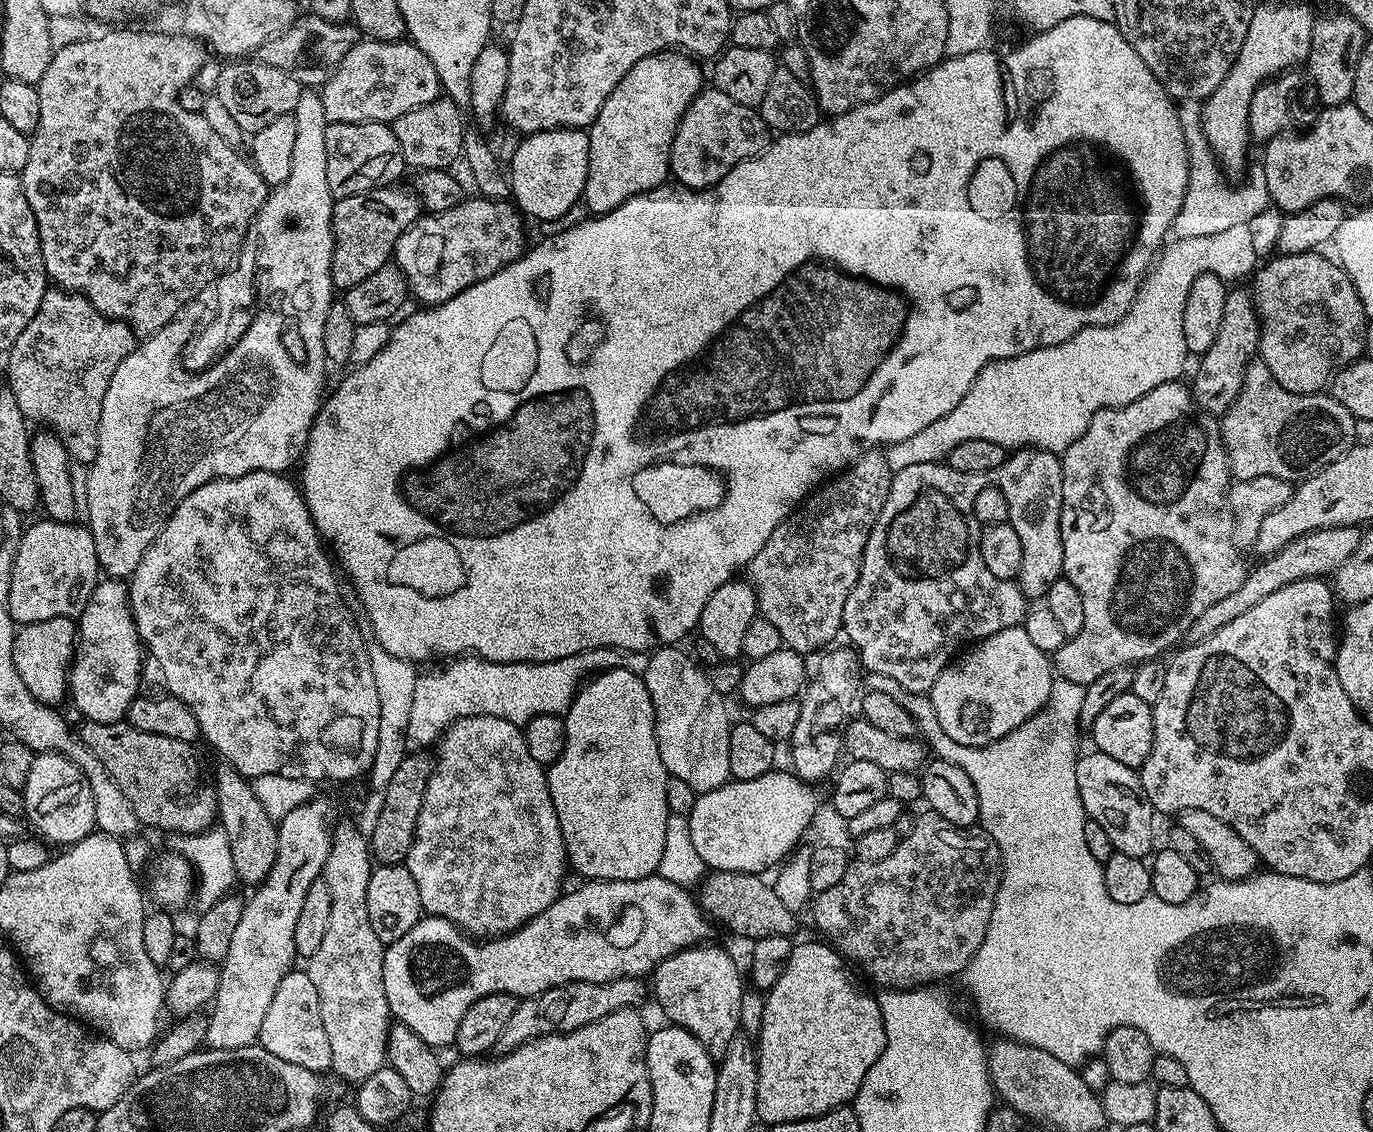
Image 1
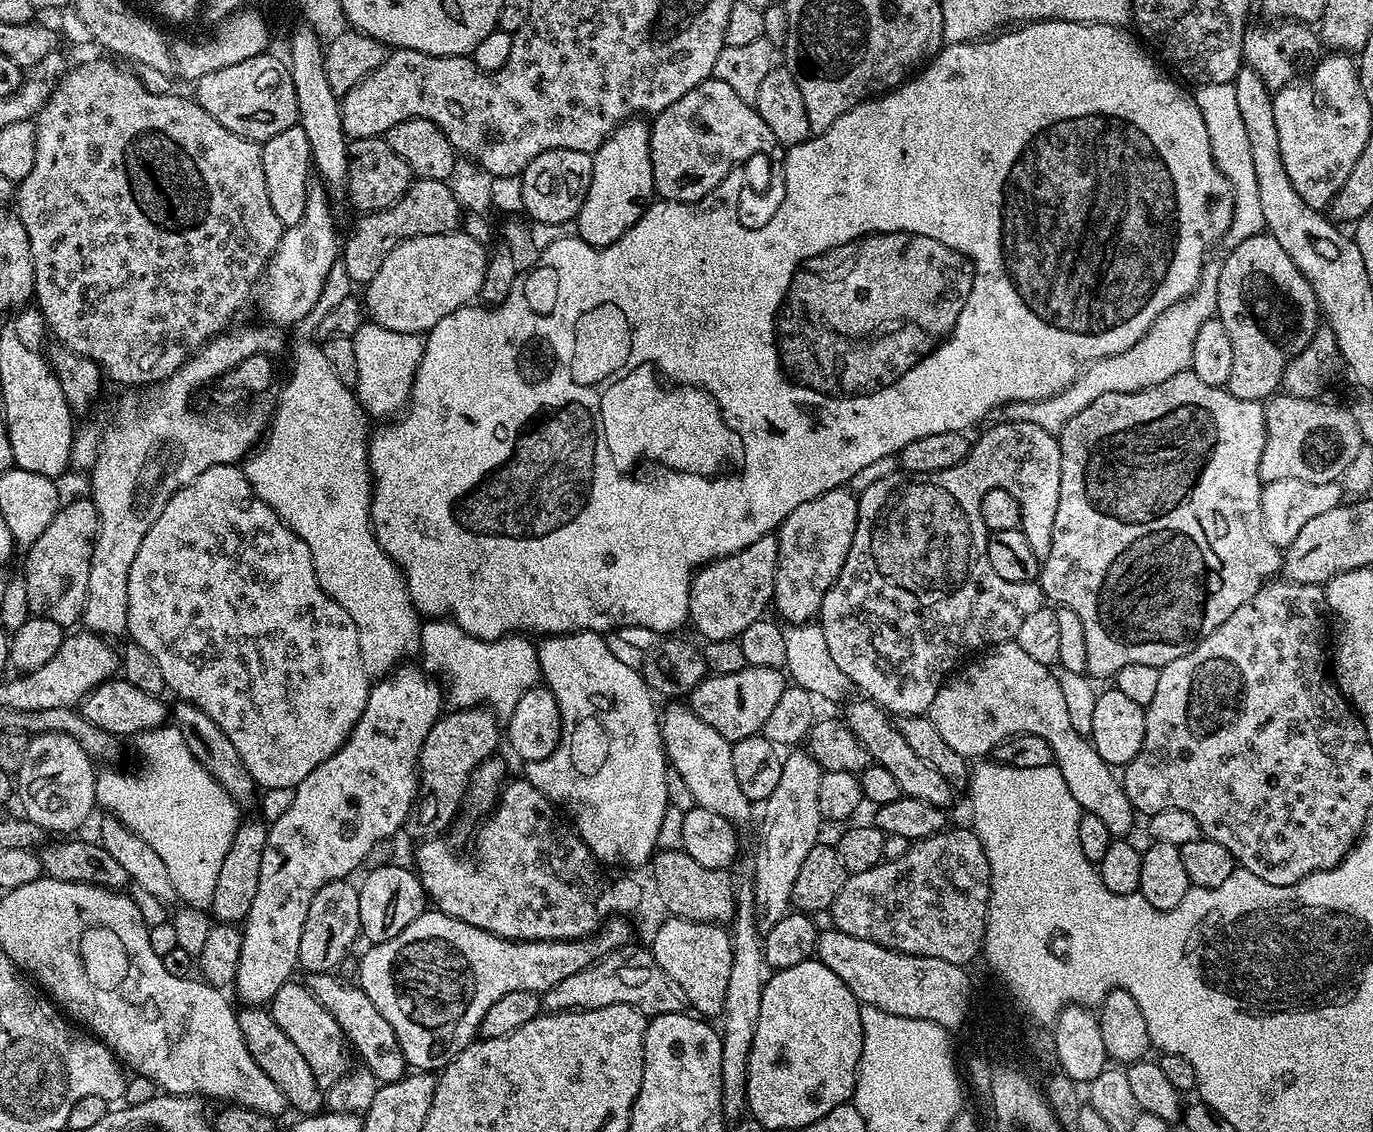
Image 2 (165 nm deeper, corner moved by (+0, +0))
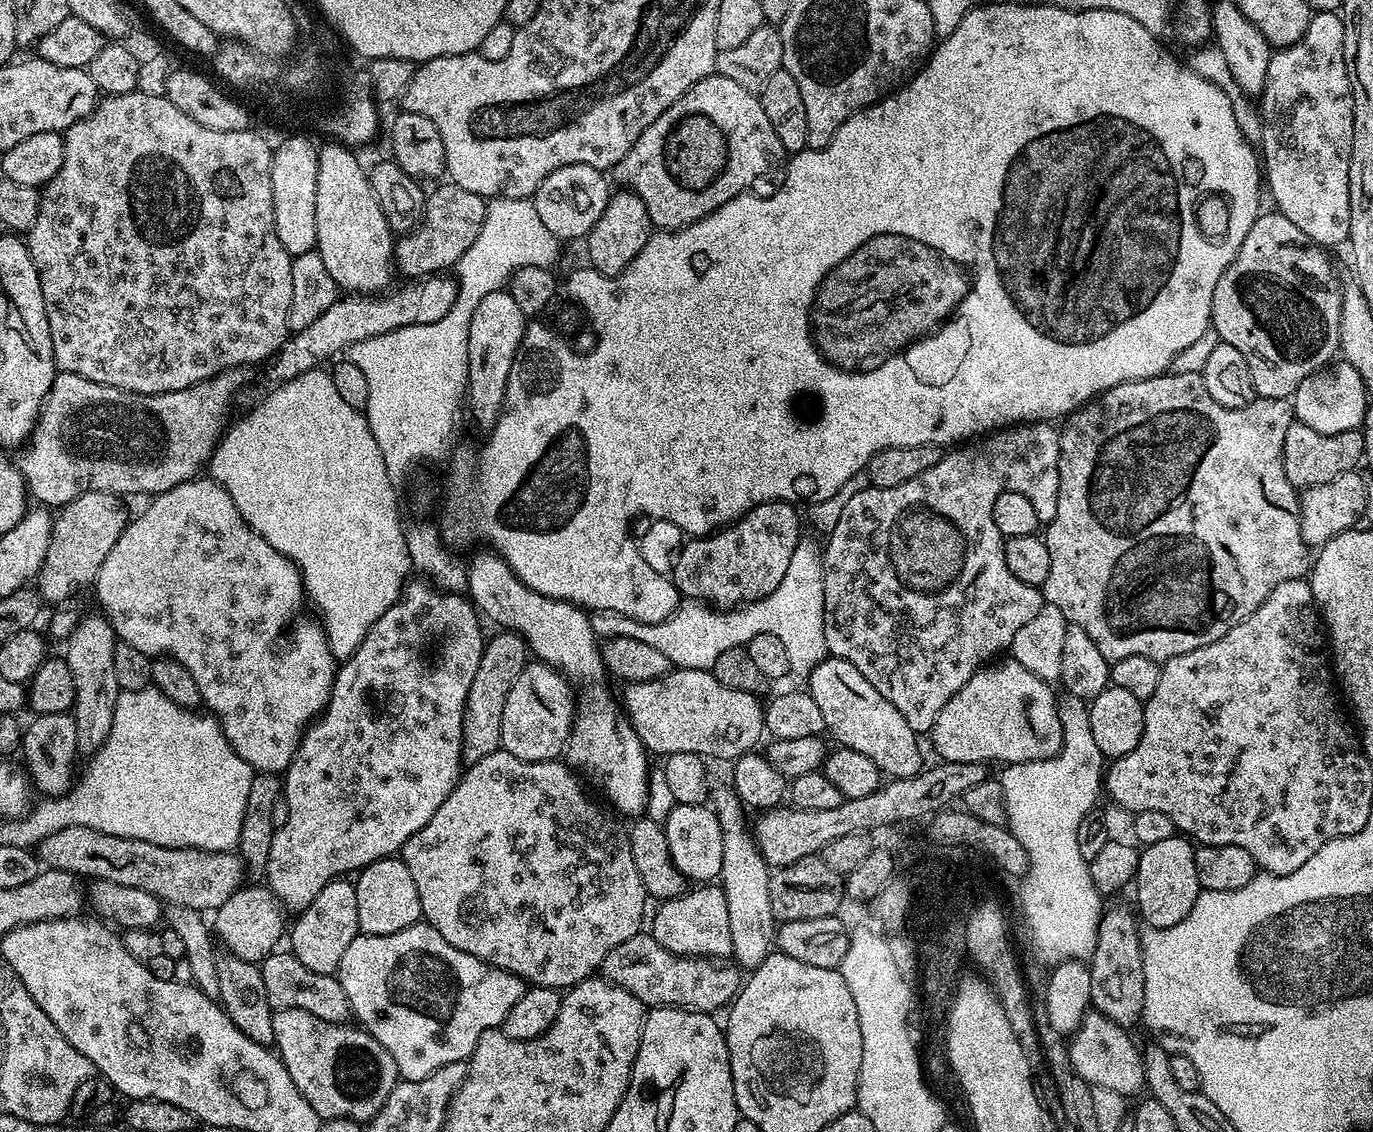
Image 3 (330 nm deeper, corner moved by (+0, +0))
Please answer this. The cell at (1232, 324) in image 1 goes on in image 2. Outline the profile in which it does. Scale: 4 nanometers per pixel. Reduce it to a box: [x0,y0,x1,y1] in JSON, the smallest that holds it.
[1216,234,1322,401]

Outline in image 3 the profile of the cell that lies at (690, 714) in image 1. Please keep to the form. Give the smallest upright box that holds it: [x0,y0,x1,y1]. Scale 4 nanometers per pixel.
[710,786,778,970]

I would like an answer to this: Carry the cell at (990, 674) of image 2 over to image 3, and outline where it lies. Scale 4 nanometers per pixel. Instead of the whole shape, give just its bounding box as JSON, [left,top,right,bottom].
[930,658,1064,765]

